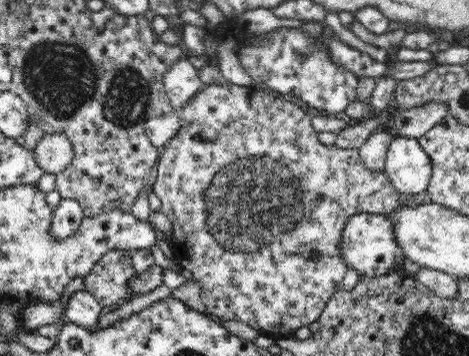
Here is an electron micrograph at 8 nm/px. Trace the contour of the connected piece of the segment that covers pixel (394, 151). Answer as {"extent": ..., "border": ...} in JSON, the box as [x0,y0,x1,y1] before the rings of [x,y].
{"extent":[385,136,431,194],"border":[[[394,136],[387,153],[385,173],[398,192],[418,194],[428,188],[431,159],[417,138]]]}

